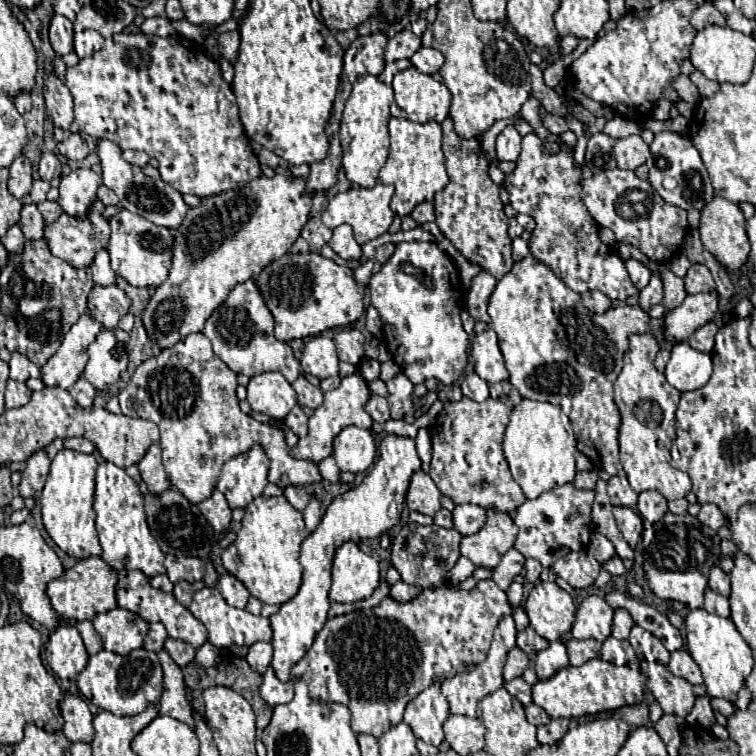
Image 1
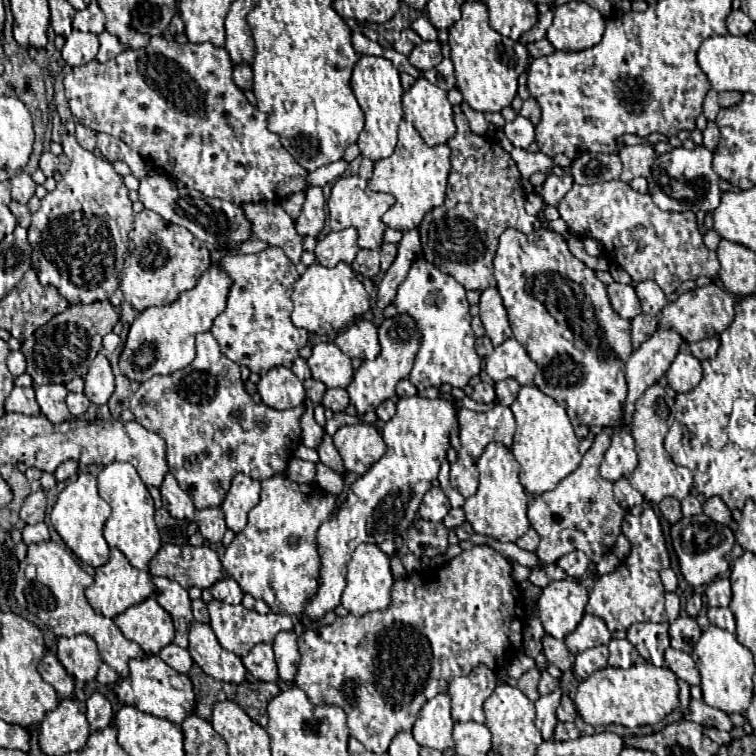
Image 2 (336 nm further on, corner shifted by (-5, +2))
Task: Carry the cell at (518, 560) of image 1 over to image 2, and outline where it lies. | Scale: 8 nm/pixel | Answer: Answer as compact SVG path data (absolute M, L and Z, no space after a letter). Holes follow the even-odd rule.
M529 528L529 530L527 530L527 534L525 534L523 538L519 538L515 544L517 544L521 550L535 552L535 550L537 550L537 546L539 546L539 536L535 534L535 530L533 530L533 528Z

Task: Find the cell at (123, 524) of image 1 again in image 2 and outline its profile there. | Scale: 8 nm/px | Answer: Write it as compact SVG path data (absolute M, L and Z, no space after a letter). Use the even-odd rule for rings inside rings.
M113 462L99 472L97 482L101 498L111 506L111 516L105 522L107 544L121 550L133 568L149 570L149 562L161 550L161 538L153 520L153 498L141 482L137 470L129 462Z

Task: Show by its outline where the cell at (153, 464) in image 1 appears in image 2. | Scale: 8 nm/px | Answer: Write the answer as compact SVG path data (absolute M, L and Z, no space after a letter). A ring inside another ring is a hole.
M169 472L163 478L161 484L161 498L163 498L163 506L169 510L169 514L173 518L193 518L195 514L195 506L191 502L191 498L179 488L175 476Z

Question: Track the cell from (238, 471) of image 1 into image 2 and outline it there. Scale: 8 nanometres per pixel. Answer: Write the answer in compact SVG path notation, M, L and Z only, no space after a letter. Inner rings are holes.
M237 474L231 482L231 488L221 504L223 512L225 512L225 520L227 526L233 532L239 532L245 528L247 524L247 512L257 506L259 502L259 494L261 494L261 484L259 480L253 480L247 474Z

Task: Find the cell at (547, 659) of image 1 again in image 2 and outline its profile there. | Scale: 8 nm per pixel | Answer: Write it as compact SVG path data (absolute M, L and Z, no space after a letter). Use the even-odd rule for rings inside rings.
M559 680L557 690L553 690L553 692L547 694L547 696L541 696L541 698L535 702L535 708L537 708L537 720L535 720L535 724L537 724L537 728L541 730L543 740L549 740L549 738L553 736L553 728L555 728L555 724L557 724L555 710L557 710L557 706L559 706L559 702L561 702L561 698L563 698L565 694L567 694L567 692L565 692L565 686L563 686L563 682Z

